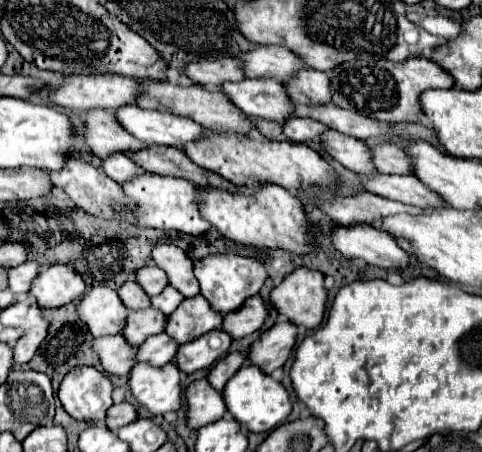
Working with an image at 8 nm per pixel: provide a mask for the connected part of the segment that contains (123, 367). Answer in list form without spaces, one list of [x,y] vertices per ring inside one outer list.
[[[107,335],[95,339],[95,353],[107,373],[129,375],[135,367],[137,347],[129,345],[123,335]]]

